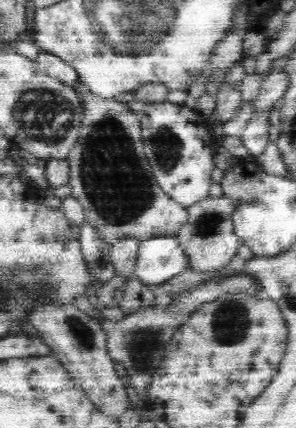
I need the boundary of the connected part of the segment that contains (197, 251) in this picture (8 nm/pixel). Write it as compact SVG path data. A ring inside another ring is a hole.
M209 196L187 208L190 219L187 224L179 228L176 234L183 249L190 255L190 264L186 274L189 270L221 269L237 261L237 249L243 241L239 240L234 233L232 212L237 205L243 205L242 200L234 200L226 196L219 198Z

